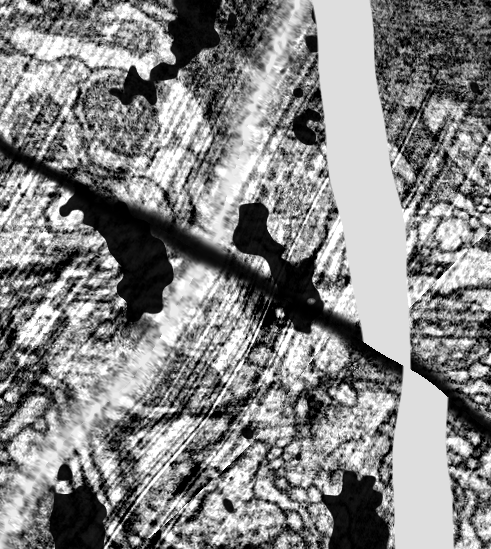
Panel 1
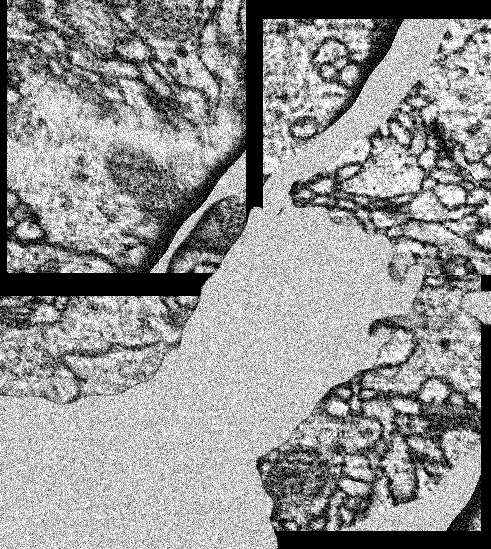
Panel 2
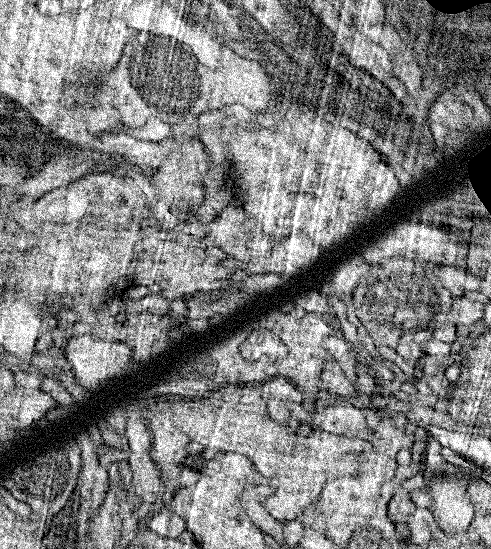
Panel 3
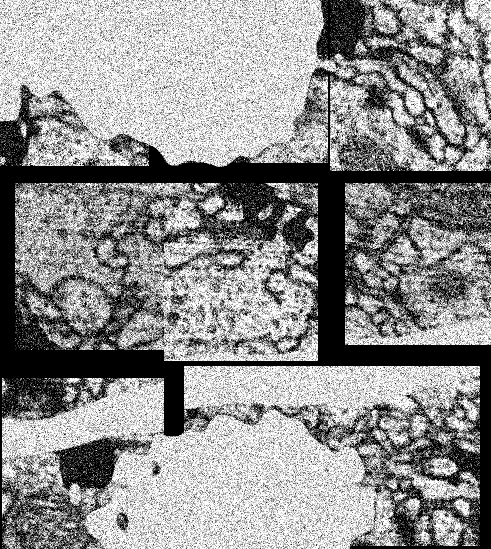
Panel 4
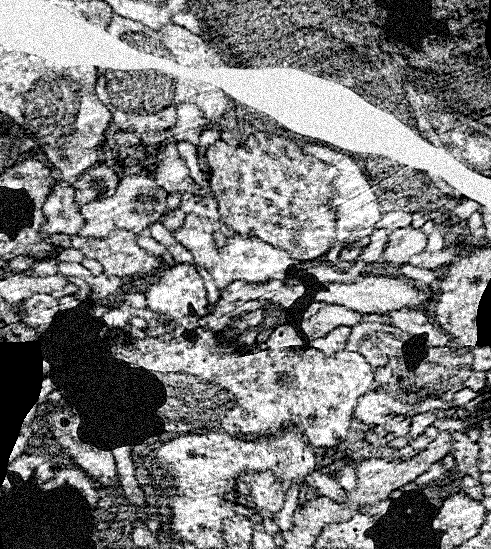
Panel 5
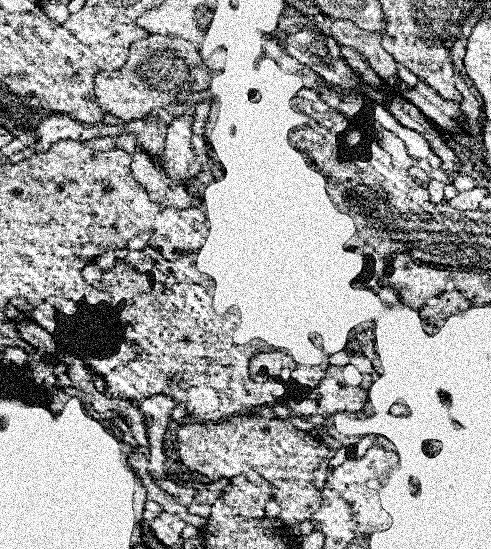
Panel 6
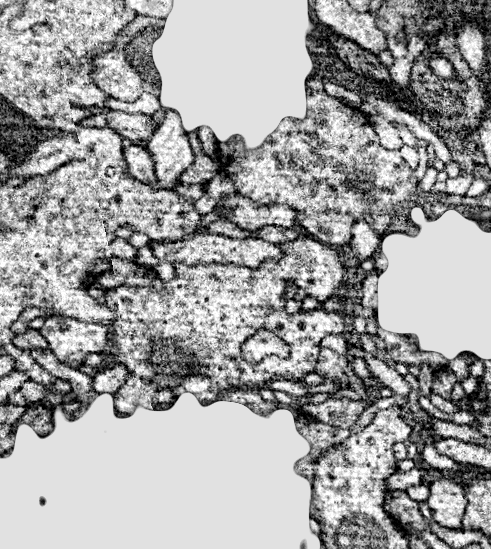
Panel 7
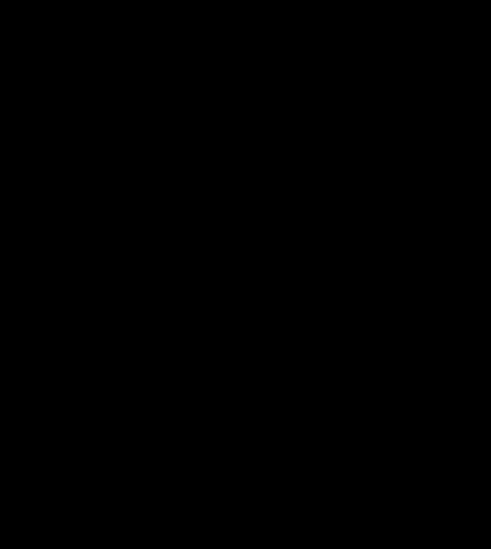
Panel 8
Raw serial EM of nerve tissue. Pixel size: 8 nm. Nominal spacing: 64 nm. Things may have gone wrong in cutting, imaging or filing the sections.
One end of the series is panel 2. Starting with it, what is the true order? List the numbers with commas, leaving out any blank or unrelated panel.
2, 4, 6, 7, 3, 1, 5

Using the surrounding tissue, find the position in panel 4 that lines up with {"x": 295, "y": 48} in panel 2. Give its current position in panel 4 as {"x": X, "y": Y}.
{"x": 243, "y": 276}

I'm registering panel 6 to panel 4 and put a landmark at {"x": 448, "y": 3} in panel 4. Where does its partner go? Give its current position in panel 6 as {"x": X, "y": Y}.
{"x": 451, "y": 56}

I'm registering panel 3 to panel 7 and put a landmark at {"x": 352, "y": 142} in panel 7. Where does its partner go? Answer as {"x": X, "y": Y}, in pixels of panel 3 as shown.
{"x": 368, "y": 179}

